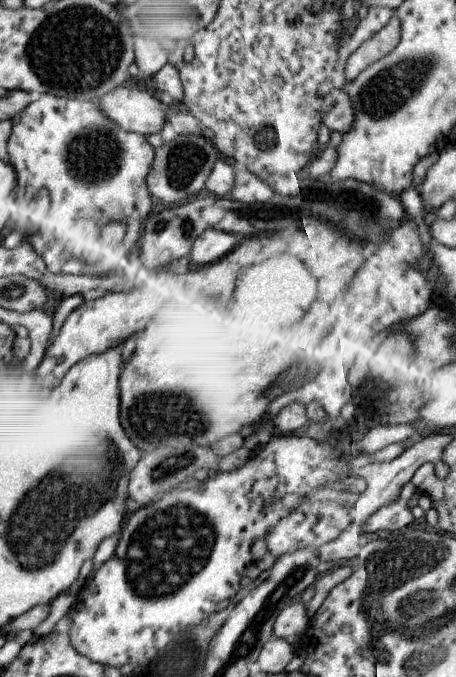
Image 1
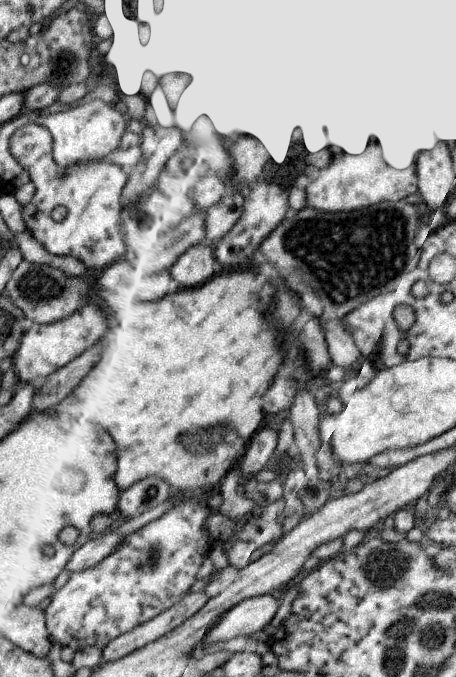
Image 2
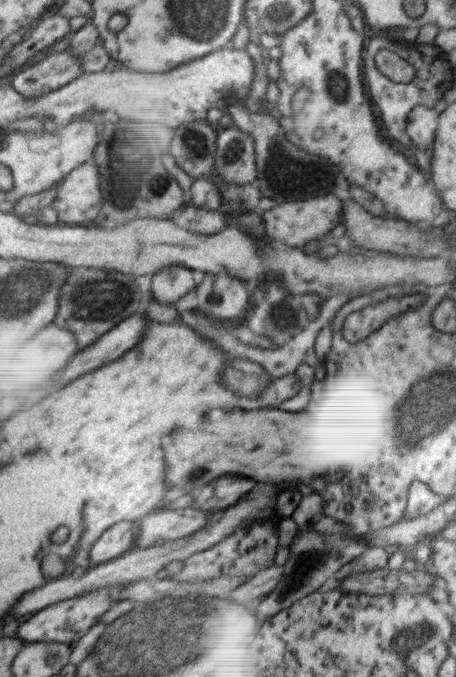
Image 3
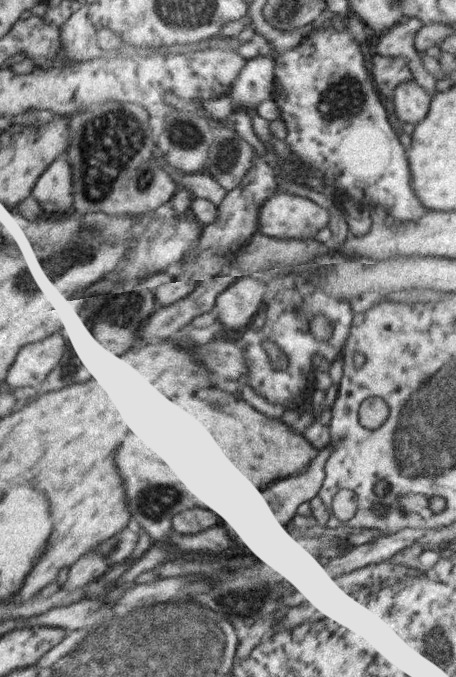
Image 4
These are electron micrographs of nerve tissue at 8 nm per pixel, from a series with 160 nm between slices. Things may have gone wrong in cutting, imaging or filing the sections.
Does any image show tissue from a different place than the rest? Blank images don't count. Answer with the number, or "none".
none

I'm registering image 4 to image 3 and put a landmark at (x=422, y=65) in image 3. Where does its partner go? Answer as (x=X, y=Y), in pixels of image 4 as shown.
(x=425, y=56)

